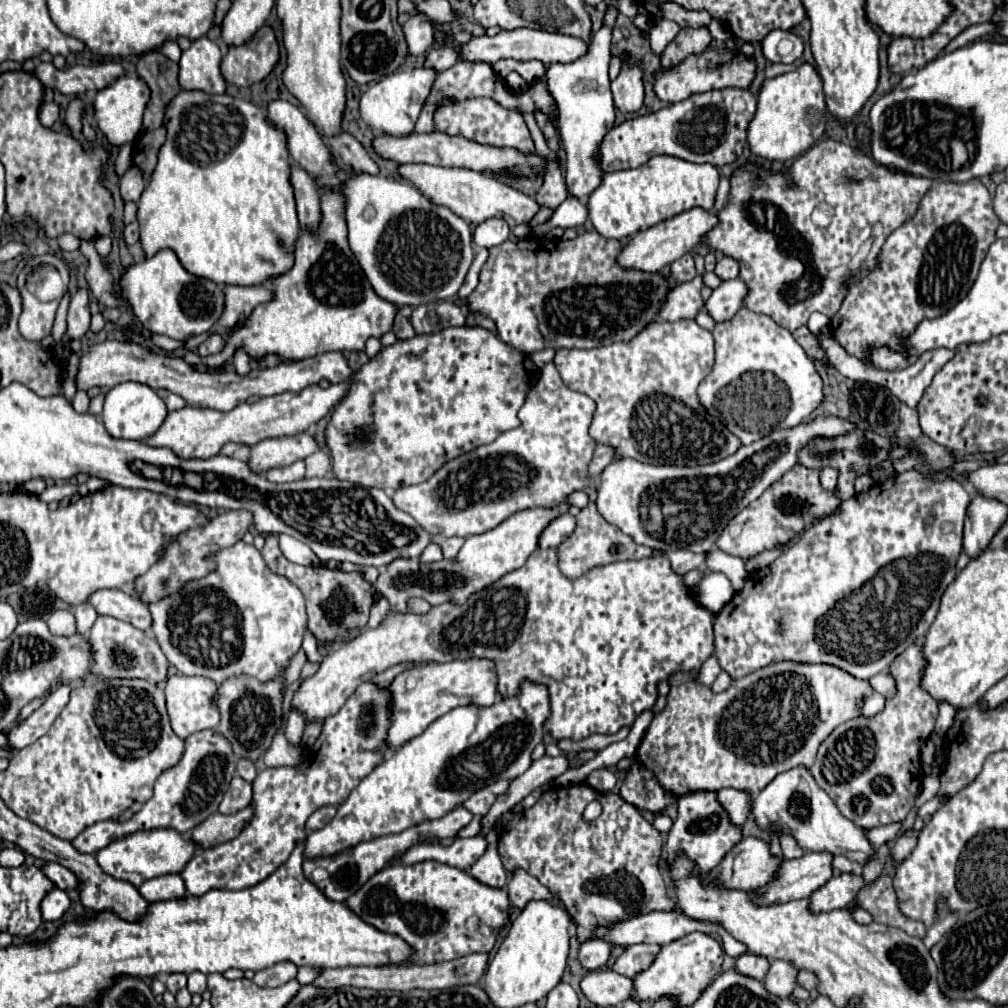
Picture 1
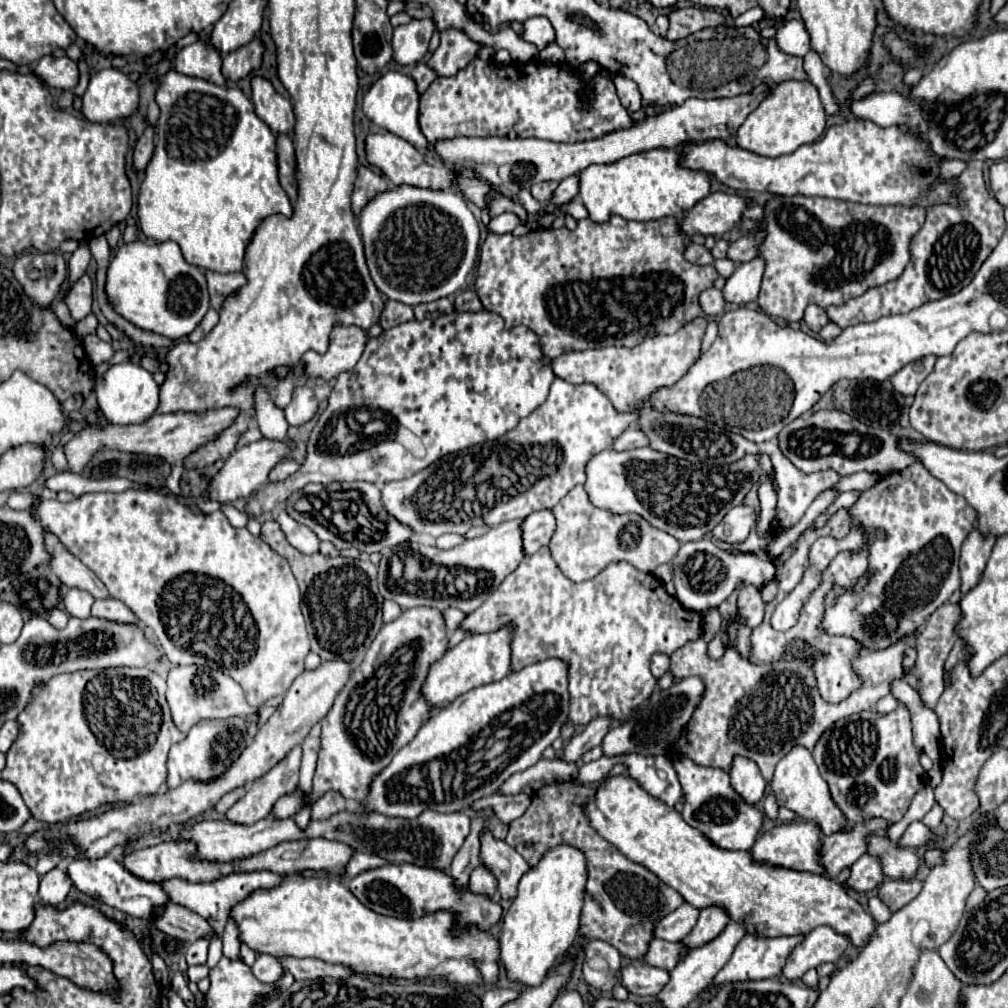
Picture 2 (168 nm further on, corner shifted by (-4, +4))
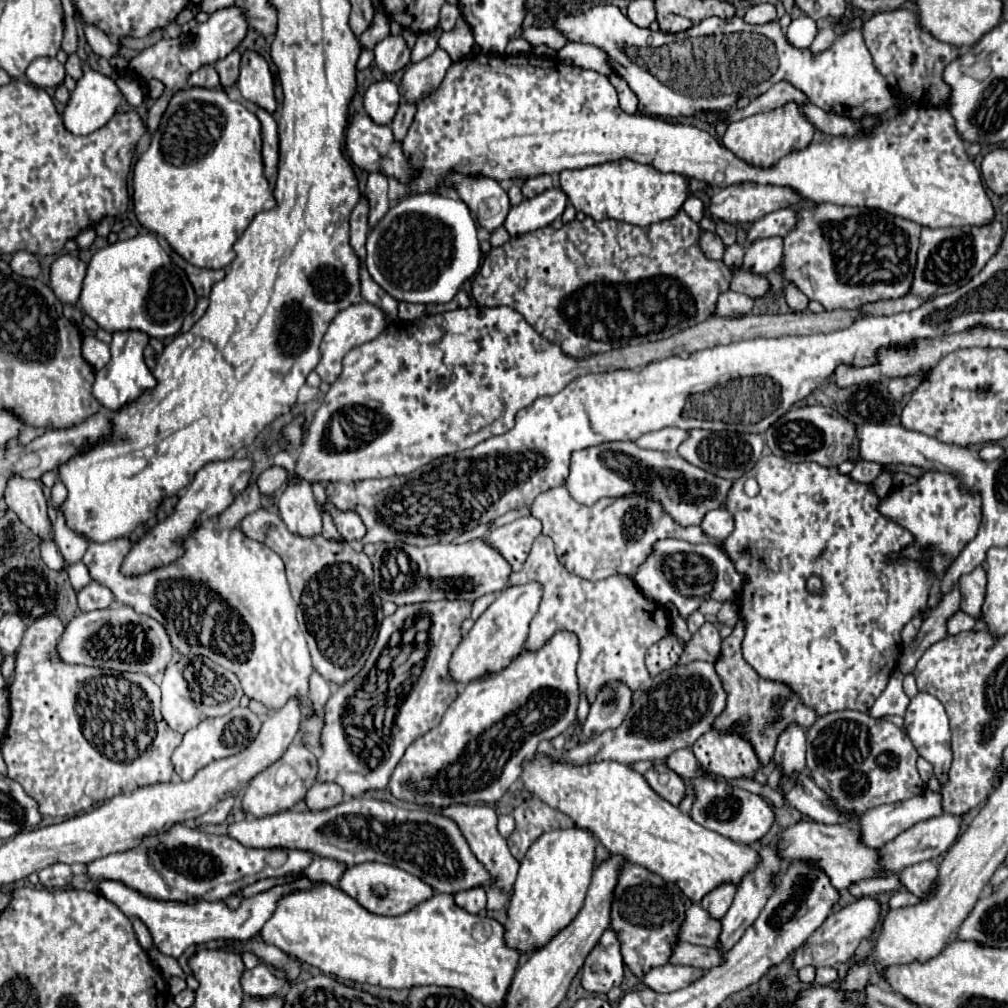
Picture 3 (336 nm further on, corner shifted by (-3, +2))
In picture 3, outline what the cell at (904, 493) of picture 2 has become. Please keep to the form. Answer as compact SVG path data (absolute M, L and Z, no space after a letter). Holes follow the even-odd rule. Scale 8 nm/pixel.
M927 471L913 485L893 487L889 497L881 501L879 511L913 533L915 543L901 553L903 557L919 559L923 555L921 553L923 547L935 547L935 551L929 553L931 569L935 573L941 573L949 567L949 563L959 555L959 551L975 537L981 523L979 495L963 487L957 475L939 473L939 471Z

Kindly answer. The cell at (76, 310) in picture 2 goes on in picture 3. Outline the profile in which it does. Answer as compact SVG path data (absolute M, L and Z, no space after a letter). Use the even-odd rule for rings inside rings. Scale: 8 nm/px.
M65 253L51 263L49 275L51 275L51 287L55 295L63 303L75 305L81 293L83 277L85 277L85 263L77 255Z

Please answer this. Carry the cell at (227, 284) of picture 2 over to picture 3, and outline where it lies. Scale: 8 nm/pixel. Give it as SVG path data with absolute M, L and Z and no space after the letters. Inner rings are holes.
M171 251L171 259L173 259L173 263L179 263L179 267L183 267L183 271L187 273L187 277L191 279L191 285L195 287L197 297L209 297L211 285L217 283L217 281L221 281L225 277L223 269L217 269L217 271L213 271L213 269L199 269L199 267L187 263L175 251Z

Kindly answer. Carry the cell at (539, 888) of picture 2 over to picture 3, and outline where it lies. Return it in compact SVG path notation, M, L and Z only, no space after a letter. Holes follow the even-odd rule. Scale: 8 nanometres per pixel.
M583 827L555 829L543 833L521 861L513 895L507 909L507 945L519 951L539 949L563 927L567 927L583 907L585 893L595 867L597 839Z

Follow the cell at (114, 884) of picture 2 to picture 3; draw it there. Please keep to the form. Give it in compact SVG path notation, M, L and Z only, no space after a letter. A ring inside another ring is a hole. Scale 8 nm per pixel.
M295 879L295 883L281 883L279 887L271 887L271 891L261 891L259 895L243 899L235 911L227 909L223 901L217 901L217 903L199 901L199 903L189 905L189 903L169 903L169 901L149 899L149 897L143 897L141 893L125 887L123 883L117 883L117 881L99 881L97 889L101 891L103 897L113 901L127 917L139 917L149 927L151 937L153 937L153 945L161 953L177 959L191 945L201 945L201 943L209 943L209 941L217 941L217 939L245 941L249 937L253 937L255 933L261 931L263 923L273 915L277 901L283 895L293 893L293 891L311 889L313 885L317 885L317 883L311 879Z

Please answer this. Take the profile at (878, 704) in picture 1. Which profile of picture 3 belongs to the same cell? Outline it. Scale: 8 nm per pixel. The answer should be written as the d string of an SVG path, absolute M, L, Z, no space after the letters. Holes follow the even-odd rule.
M895 671L885 687L885 691L879 695L879 699L873 703L873 707L869 709L869 715L879 719L879 717L887 717L887 715L905 715L907 707L909 707L909 697L905 695L903 687L903 673Z

